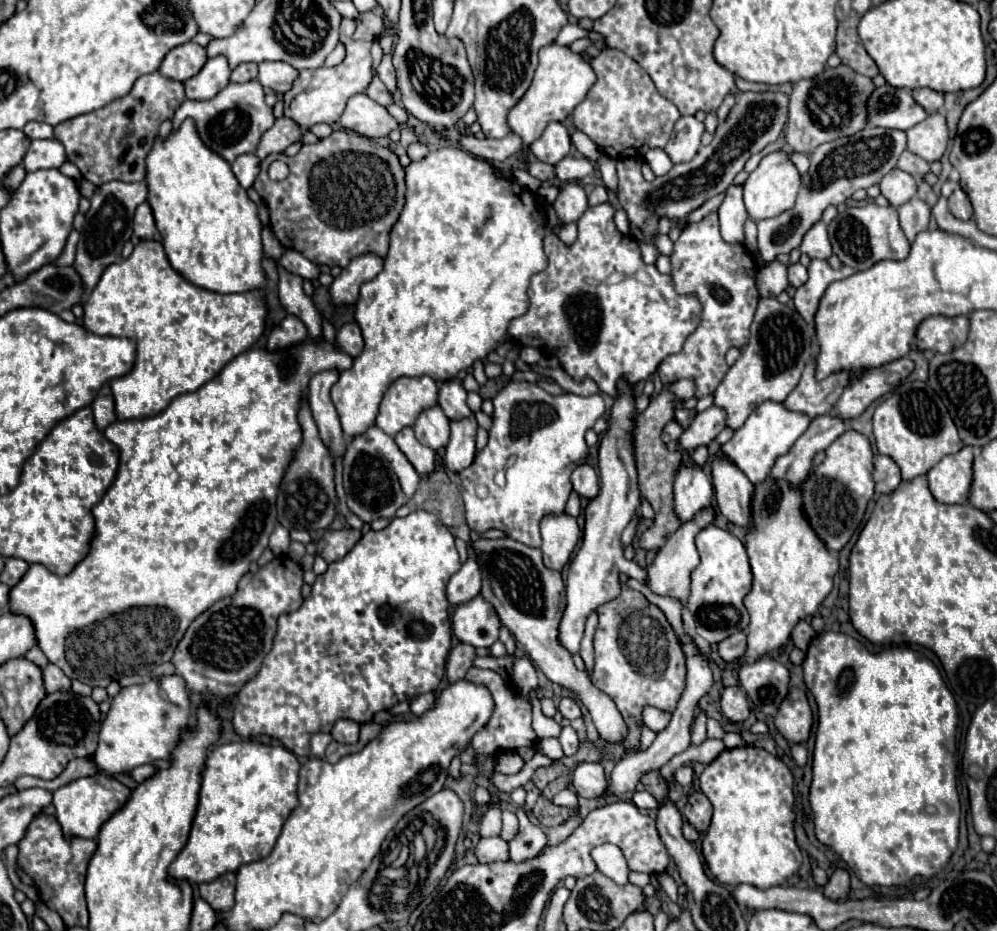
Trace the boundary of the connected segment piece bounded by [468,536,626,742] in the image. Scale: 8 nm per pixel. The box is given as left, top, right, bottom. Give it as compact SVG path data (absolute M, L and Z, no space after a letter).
M478 538L468 544L478 558L482 570L482 592L480 596L494 606L500 622L514 634L514 638L526 648L532 662L562 688L572 690L580 696L588 708L600 736L606 742L620 742L626 736L626 724L616 710L614 702L600 692L586 672L574 668L570 652L560 644L560 620L564 612L564 584L560 572L552 572L542 564L542 552L506 538Z

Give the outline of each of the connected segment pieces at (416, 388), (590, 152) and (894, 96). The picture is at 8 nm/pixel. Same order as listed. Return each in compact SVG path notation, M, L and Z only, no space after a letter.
M402 376L388 386L380 402L376 426L384 430L388 436L394 436L396 432L400 432L400 428L412 426L416 416L424 408L436 404L436 396L438 396L438 386L432 378Z
M576 129L571 135L571 141L576 149L587 159L596 161L600 157L601 151L598 146L583 132Z
M882 86L876 88L868 98L868 126L892 128L892 130L908 130L924 120L928 114L914 100L910 90Z

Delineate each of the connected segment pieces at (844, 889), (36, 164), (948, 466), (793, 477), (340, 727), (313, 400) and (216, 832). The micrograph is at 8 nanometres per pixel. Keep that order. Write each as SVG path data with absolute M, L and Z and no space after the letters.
M834 868L834 874L824 886L824 894L830 900L844 900L848 896L848 890L850 890L850 874L844 868Z
M32 140L30 148L22 160L26 172L34 172L40 168L60 168L64 156L64 146L58 140Z
M964 446L956 454L944 456L930 472L930 492L944 504L966 504L972 488L974 448Z
M834 414L816 416L806 428L806 432L794 442L790 452L774 462L770 478L786 480L788 486L794 488L800 480L804 480L804 476L808 476L814 454L828 448L828 444L832 444L844 430L846 422L842 418Z
M338 720L332 728L332 738L336 742L342 742L342 744L354 744L358 740L358 732L360 732L360 724L356 724L354 720Z
M338 370L318 372L312 376L310 388L308 388L312 416L316 420L322 440L328 444L334 458L338 454L344 454L344 448L346 448L344 432L340 428L340 418L338 418L338 412L330 400L330 388L338 382L338 376L340 376Z
M240 740L212 748L202 774L200 802L190 838L170 864L168 874L176 880L186 878L200 884L268 856L282 832L284 820L300 804L296 796L298 770L298 758L284 746Z

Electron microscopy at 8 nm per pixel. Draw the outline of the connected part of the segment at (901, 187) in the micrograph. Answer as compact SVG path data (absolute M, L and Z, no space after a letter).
M894 168L892 172L888 172L882 180L880 180L880 192L882 196L890 202L890 206L898 208L904 202L908 202L914 194L916 194L916 180L912 176L908 176L906 172L900 172L898 168Z

